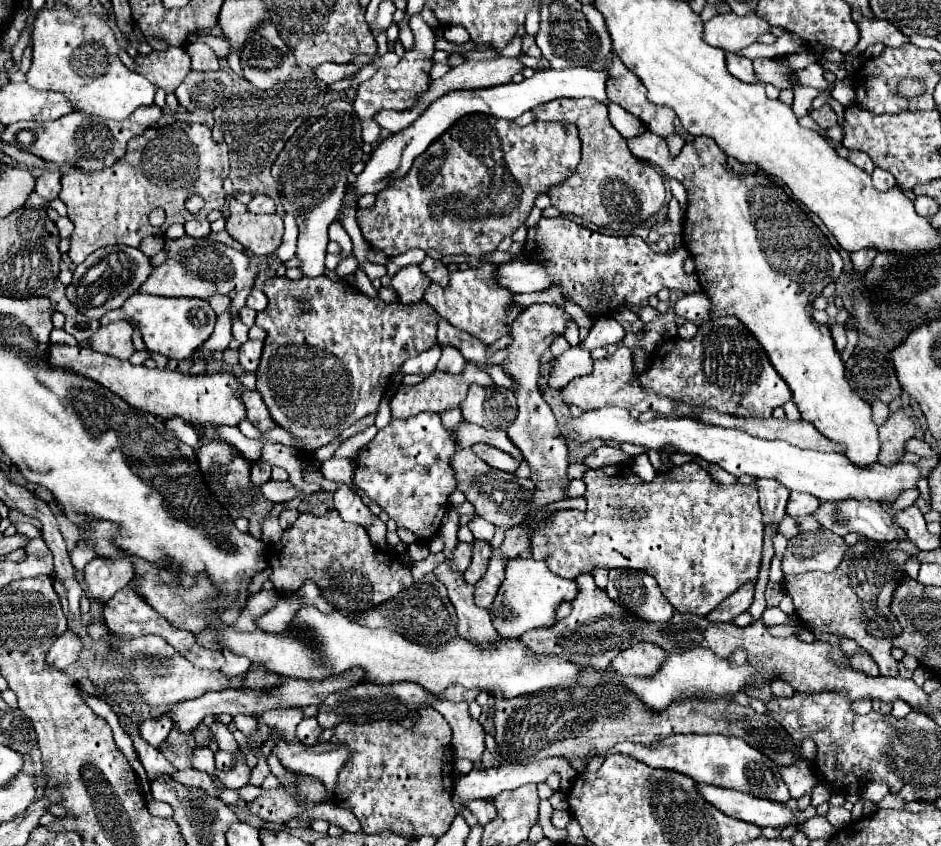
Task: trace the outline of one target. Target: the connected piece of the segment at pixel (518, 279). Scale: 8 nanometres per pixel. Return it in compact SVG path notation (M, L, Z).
M526 259L500 265L498 279L500 279L500 285L508 287L514 293L546 291L552 285L542 265L536 261L526 261Z

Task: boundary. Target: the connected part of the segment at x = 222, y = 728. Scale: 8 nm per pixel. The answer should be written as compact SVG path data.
M212 723L212 733L216 735L216 741L218 741L218 747L224 749L224 751L230 751L234 755L234 763L236 763L236 753L238 753L238 743L236 739L232 737L232 733L228 731L226 725L222 723Z

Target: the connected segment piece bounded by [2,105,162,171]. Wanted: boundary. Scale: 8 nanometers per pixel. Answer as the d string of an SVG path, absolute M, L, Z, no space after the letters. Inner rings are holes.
M156 105L136 109L132 113L132 117L128 117L124 121L110 121L110 119L86 115L82 111L74 111L56 121L50 121L50 123L38 123L38 121L12 123L2 133L2 139L6 143L20 147L22 151L38 155L44 161L50 161L56 165L70 163L70 165L86 167L88 171L98 171L98 169L114 165L118 161L118 157L122 157L126 153L128 141L132 137L140 135L144 129L152 127L160 117L162 117L162 109Z

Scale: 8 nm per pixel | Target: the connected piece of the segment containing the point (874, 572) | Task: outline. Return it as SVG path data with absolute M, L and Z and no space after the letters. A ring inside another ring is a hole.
M860 539L848 549L870 549L870 553L852 551L832 573L784 575L786 593L792 597L796 615L808 629L854 639L864 651L872 655L882 675L896 677L898 661L892 659L890 649L894 637L902 633L902 625L898 625L898 619L890 613L890 603L894 589L908 577L904 565L908 559L912 559L912 555L900 549L890 551L886 549L886 543L872 539Z

